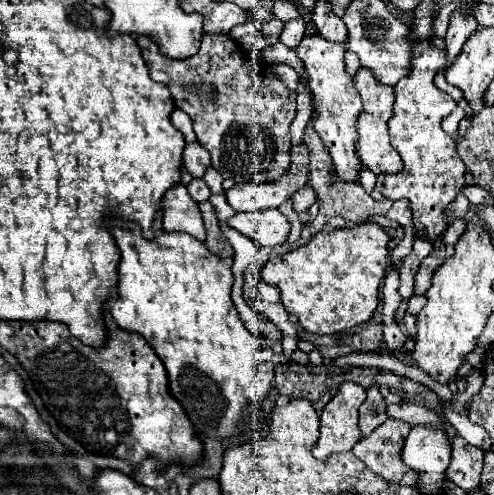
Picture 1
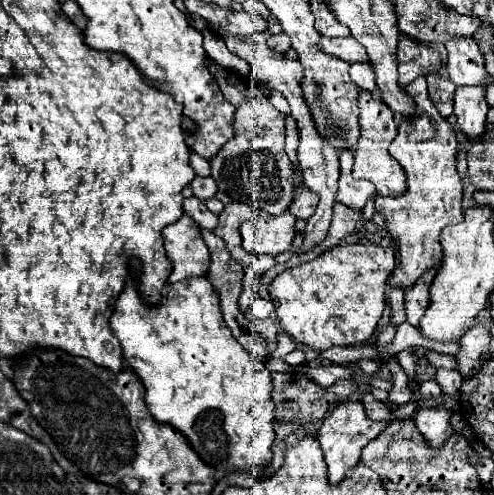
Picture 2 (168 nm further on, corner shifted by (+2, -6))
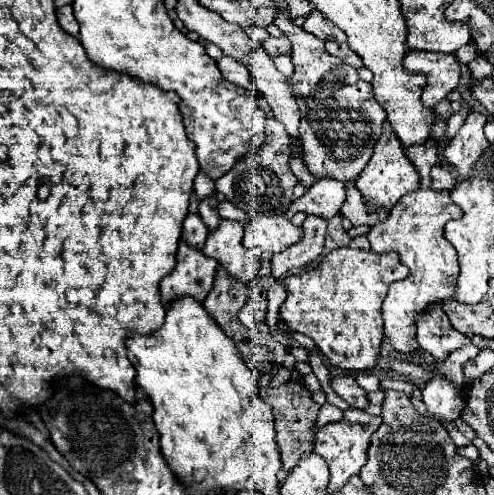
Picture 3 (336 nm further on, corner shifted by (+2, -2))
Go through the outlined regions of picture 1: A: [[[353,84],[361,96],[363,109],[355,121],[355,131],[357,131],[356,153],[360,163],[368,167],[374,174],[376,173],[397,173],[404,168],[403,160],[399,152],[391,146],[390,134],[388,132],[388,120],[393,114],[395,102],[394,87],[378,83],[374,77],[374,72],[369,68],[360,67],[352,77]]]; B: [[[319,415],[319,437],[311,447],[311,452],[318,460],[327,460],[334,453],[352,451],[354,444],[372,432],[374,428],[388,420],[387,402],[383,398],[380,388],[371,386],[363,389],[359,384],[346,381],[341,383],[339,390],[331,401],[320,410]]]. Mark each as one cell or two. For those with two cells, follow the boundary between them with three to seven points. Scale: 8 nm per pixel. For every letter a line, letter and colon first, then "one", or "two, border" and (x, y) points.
A: one
B: two, border (366, 389), (364, 400), (358, 407), (357, 427), (362, 436)

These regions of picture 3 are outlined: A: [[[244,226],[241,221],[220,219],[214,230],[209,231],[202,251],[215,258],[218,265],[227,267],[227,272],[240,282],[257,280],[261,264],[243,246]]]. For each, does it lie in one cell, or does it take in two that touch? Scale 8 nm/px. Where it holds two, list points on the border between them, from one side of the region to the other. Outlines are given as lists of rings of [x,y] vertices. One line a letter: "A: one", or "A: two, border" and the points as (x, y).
A: one

